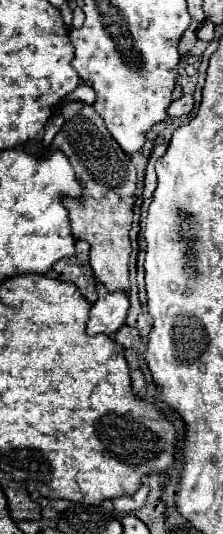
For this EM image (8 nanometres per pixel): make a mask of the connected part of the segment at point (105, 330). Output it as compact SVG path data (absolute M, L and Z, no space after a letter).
M101 283L97 285L99 299L91 307L89 321L87 321L87 333L89 335L113 335L125 325L125 315L129 309L129 299L123 291L107 291Z

